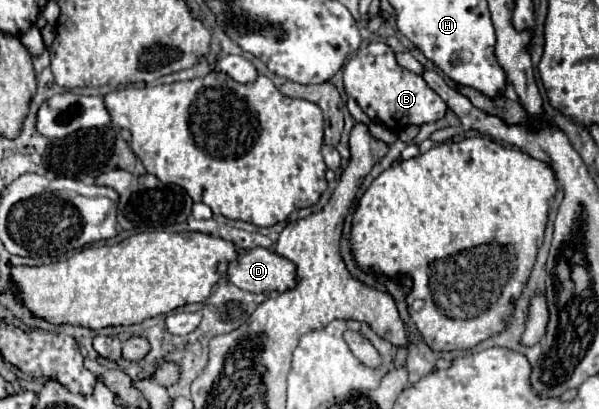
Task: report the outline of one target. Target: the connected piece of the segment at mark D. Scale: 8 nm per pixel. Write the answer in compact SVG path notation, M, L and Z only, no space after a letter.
M251 248L229 264L227 278L247 292L285 292L295 286L295 266L267 248Z

